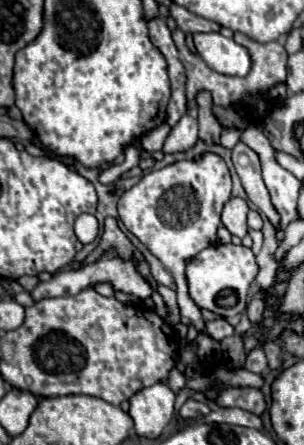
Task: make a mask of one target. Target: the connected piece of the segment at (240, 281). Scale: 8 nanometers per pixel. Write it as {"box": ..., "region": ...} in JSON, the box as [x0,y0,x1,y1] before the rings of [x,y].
{"box":[186,244,258,318],"region":[[[212,244],[206,250],[202,250],[198,256],[188,260],[186,264],[186,278],[192,300],[210,312],[216,312],[224,318],[242,314],[246,310],[248,300],[248,272],[258,272],[254,252],[244,246],[234,244]]]}

